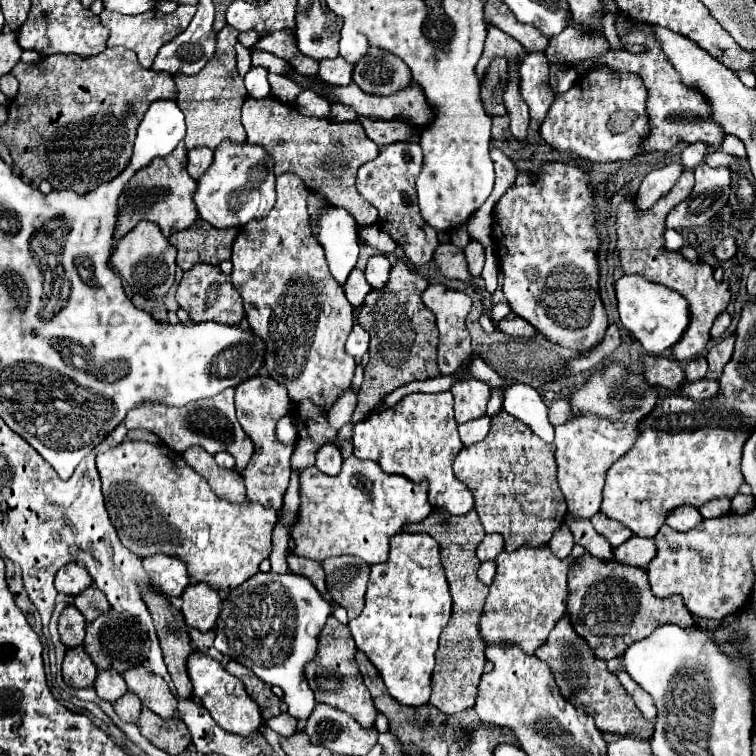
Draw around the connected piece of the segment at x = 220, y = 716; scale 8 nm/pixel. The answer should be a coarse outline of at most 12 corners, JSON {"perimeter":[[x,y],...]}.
{"perimeter":[[201,651],[187,657],[193,695],[223,729],[263,725],[243,683]]}

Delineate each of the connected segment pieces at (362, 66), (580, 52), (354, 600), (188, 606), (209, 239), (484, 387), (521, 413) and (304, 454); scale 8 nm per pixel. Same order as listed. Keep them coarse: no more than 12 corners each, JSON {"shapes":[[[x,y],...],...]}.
{"shapes":[[[379,47],[353,67],[353,83],[369,95],[411,85],[397,55]],[[565,27],[551,39],[551,63],[577,65],[609,49],[605,37]],[[353,555],[321,565],[327,591],[349,619],[365,603],[369,565]],[[187,587],[181,611],[189,627],[213,629],[221,609],[215,589]],[[197,219],[173,233],[177,265],[231,259],[237,227],[213,229]],[[473,355],[457,369],[455,419],[465,423],[487,413],[491,387],[469,375]],[[505,385],[503,409],[545,443],[555,433],[547,405],[533,387]],[[313,401],[293,407],[297,443],[291,467],[315,465],[323,445],[353,454],[349,439],[327,423],[327,409]]]}

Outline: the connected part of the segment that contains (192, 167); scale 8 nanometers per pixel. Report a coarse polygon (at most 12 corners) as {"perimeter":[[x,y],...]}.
{"perimeter":[[209,147],[187,153],[187,173],[197,181],[213,161]]}

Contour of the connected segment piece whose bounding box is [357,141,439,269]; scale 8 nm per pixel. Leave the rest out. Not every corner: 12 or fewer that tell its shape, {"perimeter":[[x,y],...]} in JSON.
{"perimeter":[[417,143],[381,147],[357,191],[415,269],[433,259],[437,231],[417,209]]}

